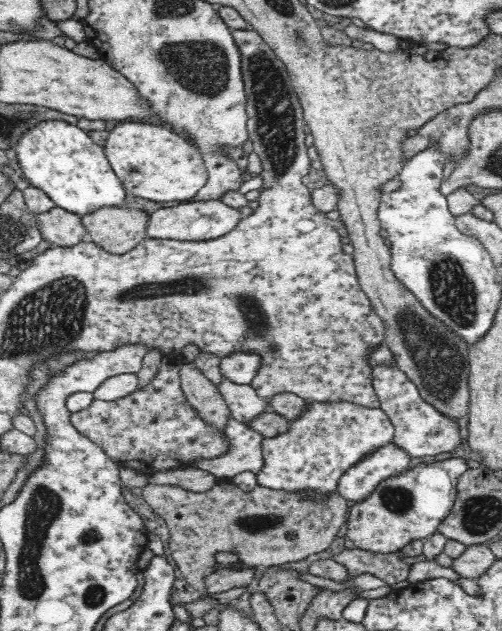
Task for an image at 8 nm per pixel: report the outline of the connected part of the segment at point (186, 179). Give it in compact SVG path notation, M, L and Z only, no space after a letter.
M119 121L108 132L103 147L117 175L133 196L155 202L184 201L195 197L207 182L208 174L199 152L171 128L147 121Z

